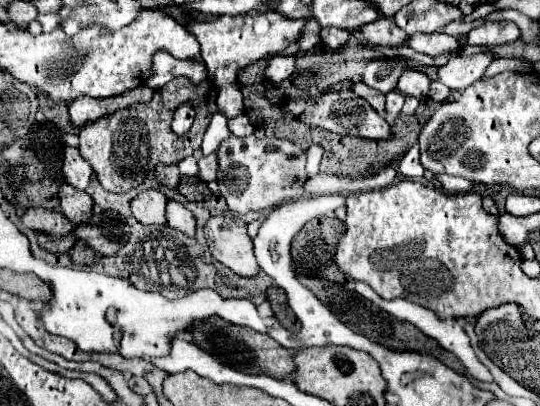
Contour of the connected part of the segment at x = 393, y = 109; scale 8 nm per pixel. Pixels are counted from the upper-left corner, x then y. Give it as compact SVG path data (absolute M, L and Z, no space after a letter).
M393 90L387 94L387 114L395 116L401 112L403 108L403 102L405 102L405 96L399 92L399 90Z

